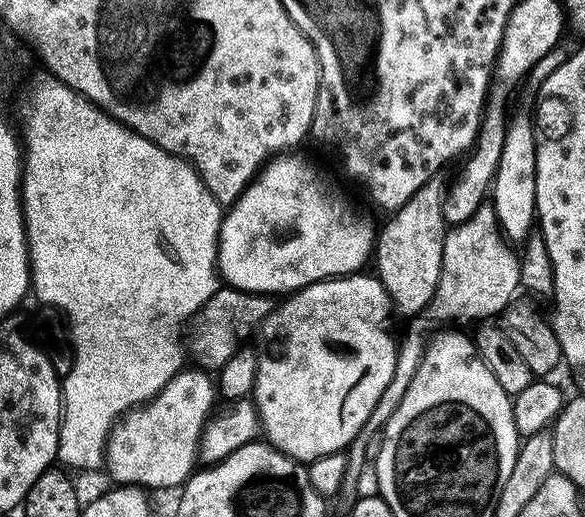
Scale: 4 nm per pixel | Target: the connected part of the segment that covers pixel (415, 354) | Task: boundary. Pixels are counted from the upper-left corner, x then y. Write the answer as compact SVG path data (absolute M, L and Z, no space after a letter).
M492 205L482 206L478 212L476 212L475 216L472 217L471 220L467 221L467 223L460 224L458 226L451 226L449 230L446 232L446 240L444 241L444 269L440 273L440 285L436 289L436 297L432 297L432 301L428 305L428 309L426 310L426 314L424 317L419 318L417 322L413 324L414 330L410 331L406 335L406 343L404 342L399 346L398 349L398 362L399 362L399 370L401 372L407 371L412 373L418 371L420 369L420 365L424 361L424 357L426 356L426 349L428 346L428 338L426 339L426 334L429 333L430 327L442 327L438 329L450 329L455 325L462 325L458 323L478 323L477 325L485 324L487 321L494 321L497 317L505 316L506 312L510 310L510 304L515 302L519 298L520 288L522 286L522 260L520 258L519 252L511 244L503 235L503 231L501 226L498 224L498 219L496 215L496 209Z

